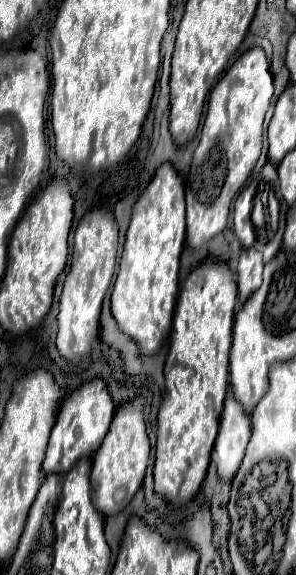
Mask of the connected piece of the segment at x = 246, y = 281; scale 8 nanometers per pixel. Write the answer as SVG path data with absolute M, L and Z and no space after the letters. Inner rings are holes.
M244 249L238 263L238 305L242 305L262 283L262 255L256 249Z

